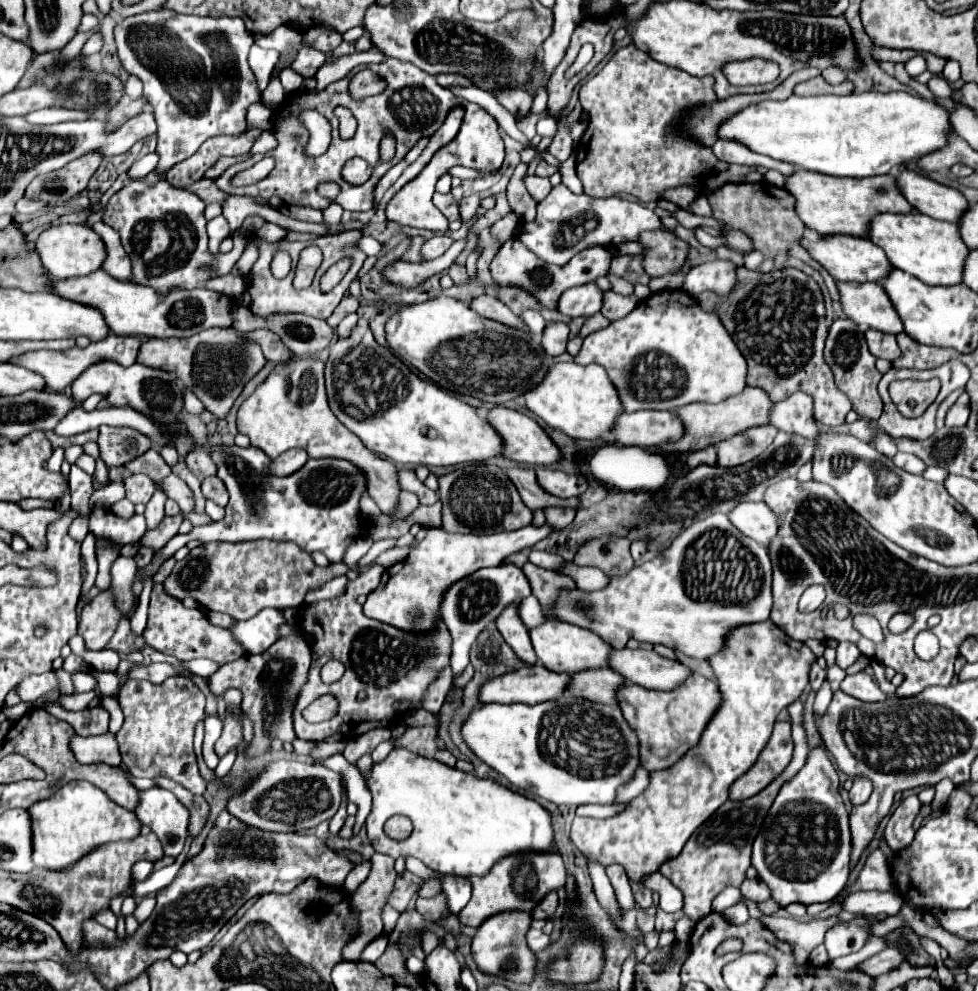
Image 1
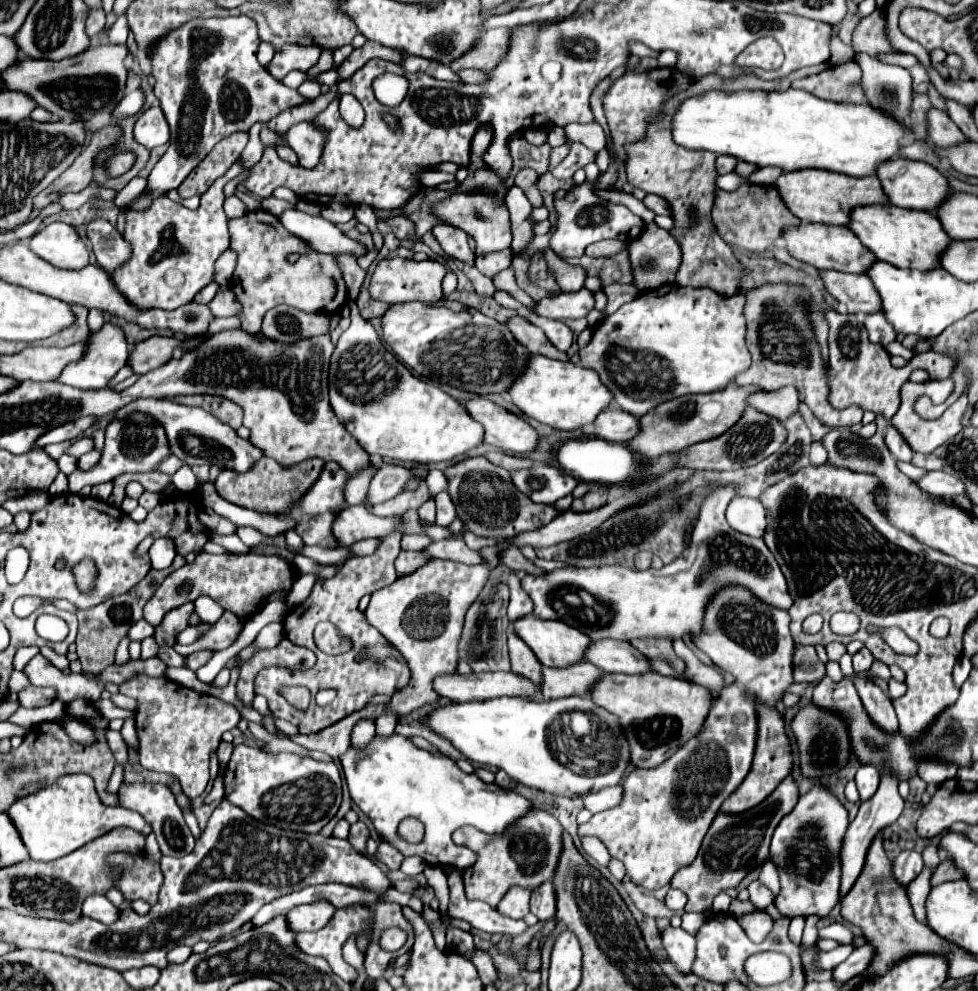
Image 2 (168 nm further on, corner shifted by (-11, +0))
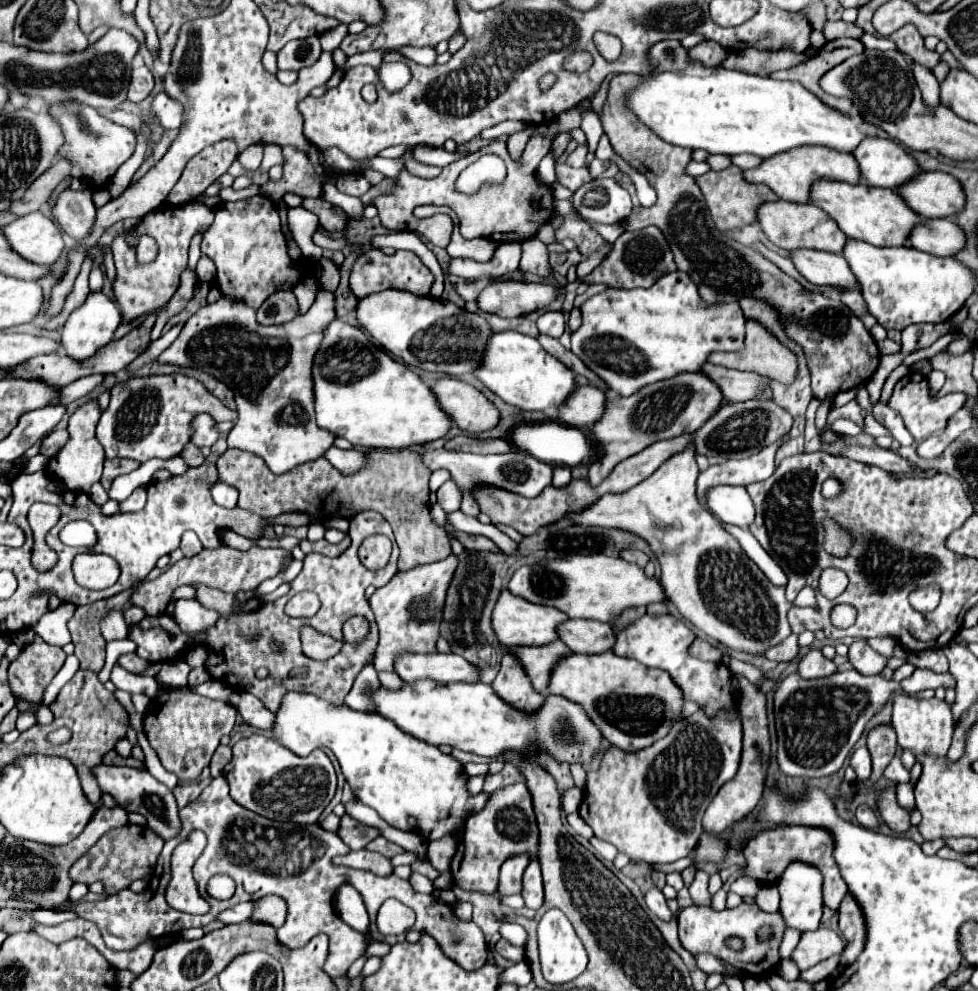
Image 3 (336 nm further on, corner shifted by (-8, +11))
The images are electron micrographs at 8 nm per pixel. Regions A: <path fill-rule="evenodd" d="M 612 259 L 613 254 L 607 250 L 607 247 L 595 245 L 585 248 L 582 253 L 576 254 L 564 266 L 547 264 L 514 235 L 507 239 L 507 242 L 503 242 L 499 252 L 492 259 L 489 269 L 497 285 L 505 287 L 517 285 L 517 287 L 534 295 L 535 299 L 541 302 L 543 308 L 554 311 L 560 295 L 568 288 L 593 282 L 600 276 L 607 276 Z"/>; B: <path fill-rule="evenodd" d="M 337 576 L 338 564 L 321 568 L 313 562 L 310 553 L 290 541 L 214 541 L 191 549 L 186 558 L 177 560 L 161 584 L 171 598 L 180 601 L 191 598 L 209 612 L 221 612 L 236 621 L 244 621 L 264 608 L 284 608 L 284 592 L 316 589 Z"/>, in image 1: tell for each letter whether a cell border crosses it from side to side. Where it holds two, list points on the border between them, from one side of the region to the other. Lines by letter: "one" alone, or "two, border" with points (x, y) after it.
A: one
B: one

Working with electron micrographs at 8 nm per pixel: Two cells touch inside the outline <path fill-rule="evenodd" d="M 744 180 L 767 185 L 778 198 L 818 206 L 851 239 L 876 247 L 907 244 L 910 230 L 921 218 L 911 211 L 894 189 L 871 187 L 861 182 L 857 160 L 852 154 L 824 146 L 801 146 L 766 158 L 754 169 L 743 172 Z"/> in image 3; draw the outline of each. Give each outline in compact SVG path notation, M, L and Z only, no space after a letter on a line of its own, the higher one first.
M801 146L783 154L766 158L754 169L743 172L744 180L753 184L767 185L778 198L794 203L809 203L812 184L821 177L829 177L846 183L861 182L857 160L852 154L830 150L824 146Z
M821 177L812 184L810 204L818 206L851 239L876 247L901 247L907 244L910 230L921 218L911 211L894 189L871 187L863 182L846 183Z

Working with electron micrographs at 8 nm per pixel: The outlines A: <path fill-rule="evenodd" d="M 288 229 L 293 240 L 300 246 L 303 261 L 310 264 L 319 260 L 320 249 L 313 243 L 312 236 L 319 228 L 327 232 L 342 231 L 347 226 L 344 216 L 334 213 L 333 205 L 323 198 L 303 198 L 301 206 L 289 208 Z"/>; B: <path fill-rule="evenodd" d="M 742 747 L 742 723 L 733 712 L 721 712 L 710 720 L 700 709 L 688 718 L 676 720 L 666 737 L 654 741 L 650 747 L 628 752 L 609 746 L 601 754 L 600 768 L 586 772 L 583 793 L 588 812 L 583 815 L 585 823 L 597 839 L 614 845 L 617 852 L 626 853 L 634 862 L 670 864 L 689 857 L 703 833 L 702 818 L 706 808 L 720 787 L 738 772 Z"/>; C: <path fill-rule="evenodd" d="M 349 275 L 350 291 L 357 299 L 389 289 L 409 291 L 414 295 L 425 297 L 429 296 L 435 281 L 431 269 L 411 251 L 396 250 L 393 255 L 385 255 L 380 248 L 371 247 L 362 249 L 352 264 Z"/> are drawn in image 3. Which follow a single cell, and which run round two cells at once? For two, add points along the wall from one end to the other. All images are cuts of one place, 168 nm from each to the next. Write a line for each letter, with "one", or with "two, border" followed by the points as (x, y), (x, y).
A: two, border (301, 206), (310, 210), (317, 217), (321, 227)
B: one
C: one

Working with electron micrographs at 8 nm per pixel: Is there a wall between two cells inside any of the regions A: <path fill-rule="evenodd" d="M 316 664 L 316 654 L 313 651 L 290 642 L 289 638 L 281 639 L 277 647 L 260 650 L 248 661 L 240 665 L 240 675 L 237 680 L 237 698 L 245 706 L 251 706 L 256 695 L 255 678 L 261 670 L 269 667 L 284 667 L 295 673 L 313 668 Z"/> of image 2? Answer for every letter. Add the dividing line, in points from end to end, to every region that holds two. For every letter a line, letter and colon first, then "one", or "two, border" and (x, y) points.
A: one

